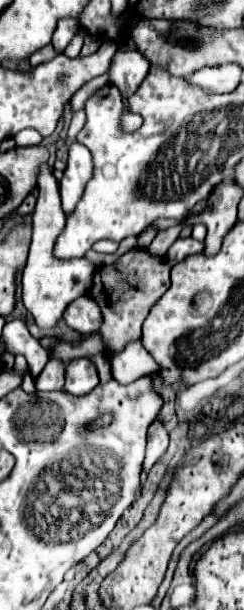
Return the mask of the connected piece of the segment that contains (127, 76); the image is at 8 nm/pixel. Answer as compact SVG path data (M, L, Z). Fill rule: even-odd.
M137 49L135 51L117 51L111 63L109 77L121 89L121 93L129 97L141 85L147 71L149 71L149 61L145 61L145 57L137 53Z

